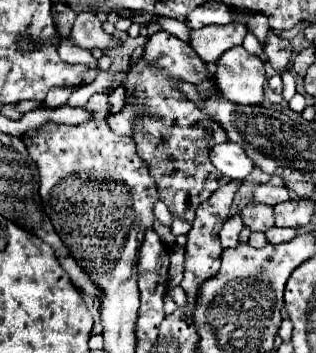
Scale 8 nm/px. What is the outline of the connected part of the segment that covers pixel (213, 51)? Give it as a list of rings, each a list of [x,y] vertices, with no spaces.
[[[229,22],[223,26],[203,26],[191,32],[191,46],[203,62],[215,62],[225,50],[243,44],[248,30],[245,24]]]

